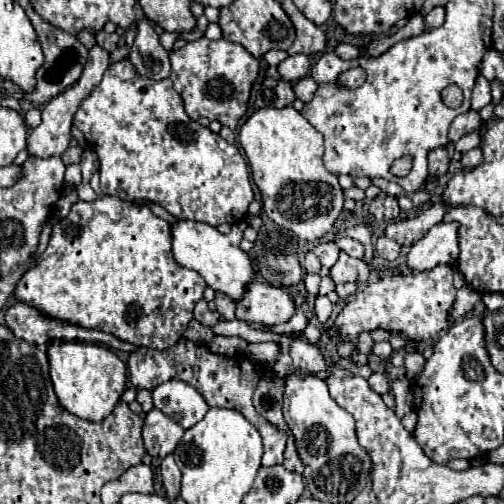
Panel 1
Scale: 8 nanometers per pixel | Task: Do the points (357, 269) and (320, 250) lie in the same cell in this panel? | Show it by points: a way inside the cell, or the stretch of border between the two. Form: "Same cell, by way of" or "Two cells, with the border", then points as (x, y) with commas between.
Two cells, with the border (330, 269), (338, 261), (341, 251)

